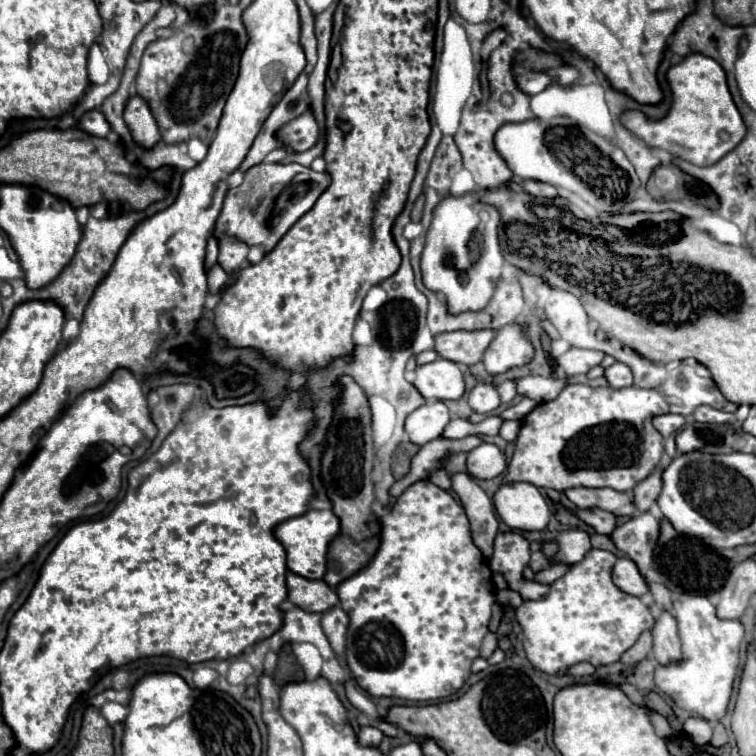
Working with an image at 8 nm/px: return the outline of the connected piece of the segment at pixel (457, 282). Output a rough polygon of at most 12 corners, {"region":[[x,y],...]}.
{"region":[[443,198],[421,254],[449,314],[477,312],[503,272],[499,212]]}

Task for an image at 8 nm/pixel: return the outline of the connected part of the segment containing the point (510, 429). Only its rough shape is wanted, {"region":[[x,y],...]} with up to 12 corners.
{"region":[[503,422],[499,436],[507,442],[517,438],[521,422]]}

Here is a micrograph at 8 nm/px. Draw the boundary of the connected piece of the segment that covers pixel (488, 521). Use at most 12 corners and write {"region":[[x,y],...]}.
{"region":[[467,472],[453,474],[475,546],[491,558],[499,530],[491,498]]}

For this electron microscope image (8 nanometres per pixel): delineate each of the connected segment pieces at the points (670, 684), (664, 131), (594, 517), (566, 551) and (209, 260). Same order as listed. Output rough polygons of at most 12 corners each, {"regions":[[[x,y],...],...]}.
{"regions":[[[677,594],[683,660],[655,684],[709,722],[725,716],[743,626]],[[689,54],[667,72],[663,120],[621,124],[653,148],[711,166],[745,136],[723,68]],[[577,510],[575,516],[595,532],[609,536],[617,528],[607,510]],[[565,530],[557,536],[557,560],[569,566],[591,550],[585,530]],[[211,236],[207,242],[205,268],[217,264],[217,240]]]}

